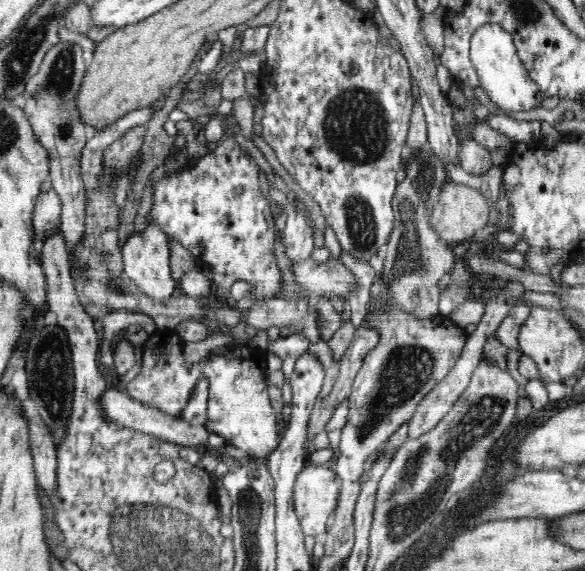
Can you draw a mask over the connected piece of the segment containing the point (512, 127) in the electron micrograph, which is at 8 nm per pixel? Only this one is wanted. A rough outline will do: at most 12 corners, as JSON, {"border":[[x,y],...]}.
{"border":[[489,114],[487,125],[514,142],[540,139],[539,120]]}

